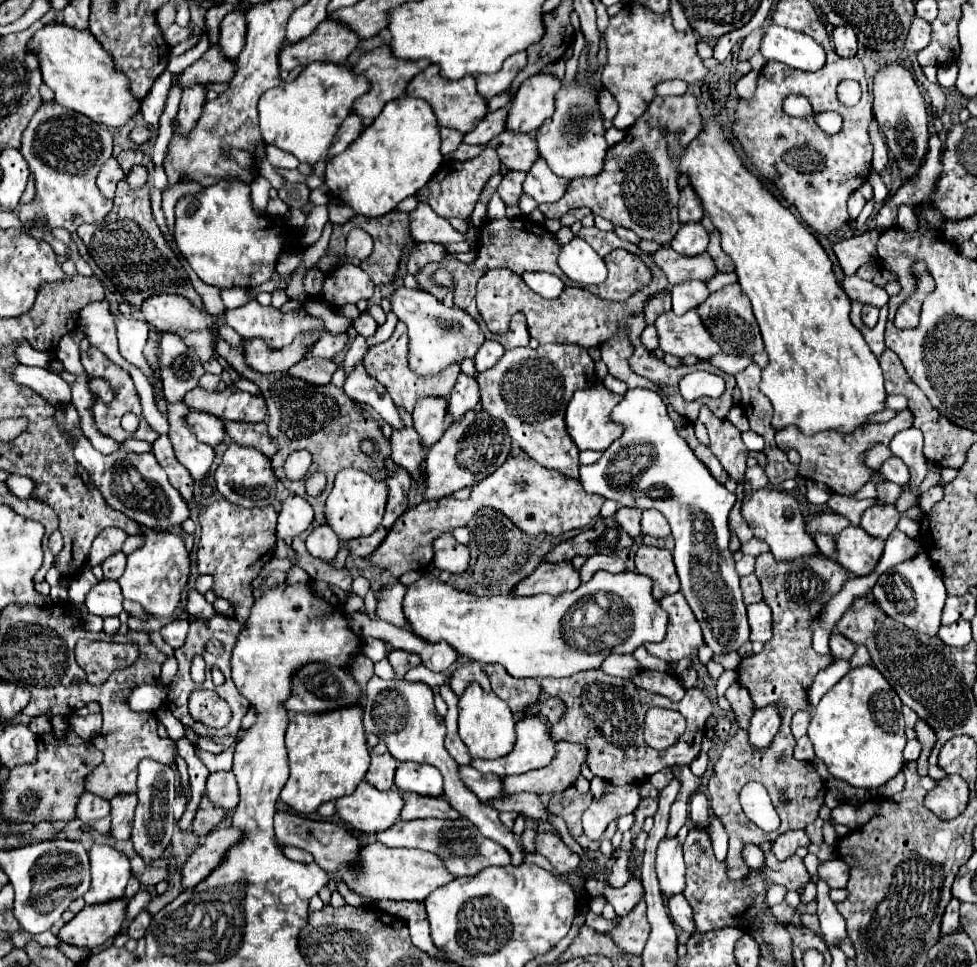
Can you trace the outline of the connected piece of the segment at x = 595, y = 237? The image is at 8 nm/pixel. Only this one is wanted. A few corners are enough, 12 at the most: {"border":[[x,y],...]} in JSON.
{"border":[[583,228],[583,238],[600,256],[615,248],[641,254],[651,266],[651,257],[635,244],[621,240],[615,232]]}

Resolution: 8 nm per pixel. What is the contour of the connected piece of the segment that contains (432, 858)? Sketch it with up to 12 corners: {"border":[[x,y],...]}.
{"border":[[361,850],[343,878],[371,900],[423,902],[455,876],[431,852]]}

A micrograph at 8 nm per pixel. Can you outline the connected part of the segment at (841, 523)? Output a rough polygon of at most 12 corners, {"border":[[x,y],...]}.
{"border":[[825,510],[807,520],[805,530],[837,536],[851,526],[845,516]]}

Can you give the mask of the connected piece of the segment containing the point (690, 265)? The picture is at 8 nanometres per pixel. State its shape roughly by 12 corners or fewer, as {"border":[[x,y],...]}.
{"border":[[673,248],[651,254],[669,284],[711,280],[717,274],[705,252],[683,256]]}

